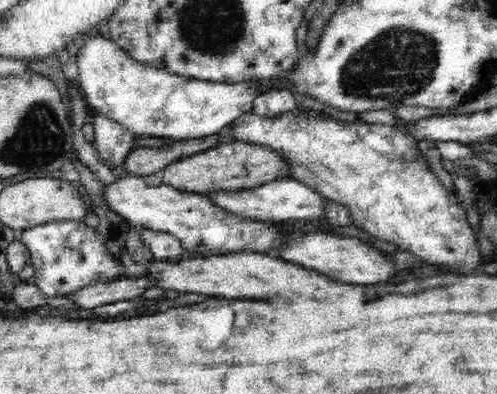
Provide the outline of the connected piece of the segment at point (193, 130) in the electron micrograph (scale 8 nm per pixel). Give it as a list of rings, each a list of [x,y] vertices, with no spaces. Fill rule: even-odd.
[[[102,36],[86,38],[76,52],[78,80],[81,92],[89,106],[106,118],[125,126],[130,132],[147,136],[168,138],[174,141],[190,140],[216,134],[253,106],[254,98],[266,92],[266,88],[280,84],[280,80],[259,79],[236,83],[216,83],[186,79],[154,66],[140,64],[122,51],[117,44]],[[270,82],[262,88],[262,84]]]

